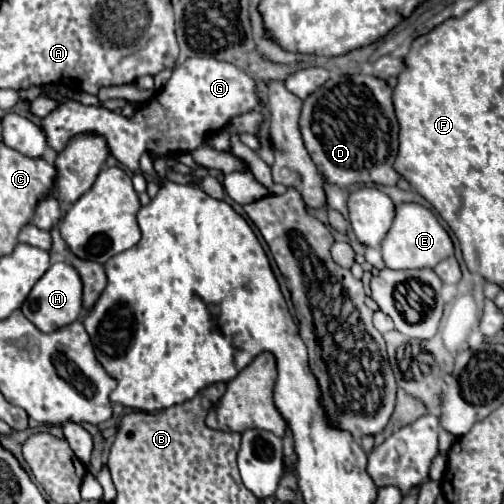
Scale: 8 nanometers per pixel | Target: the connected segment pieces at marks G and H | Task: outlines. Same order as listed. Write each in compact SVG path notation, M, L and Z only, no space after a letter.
M187 58L181 66L173 68L173 74L161 94L137 108L131 120L103 106L85 106L81 102L67 100L41 118L41 130L47 138L47 146L55 152L61 152L71 136L79 132L97 132L107 138L111 154L131 172L137 172L143 152L149 152L151 156L167 156L179 148L189 152L201 146L209 132L221 130L233 116L251 112L257 104L259 98L255 94L255 82L237 66L215 58Z
M55 262L49 266L49 270L37 280L33 290L29 292L27 300L23 302L21 310L23 314L41 330L41 332L53 332L57 328L63 328L71 322L75 322L83 310L81 306L81 278L77 270L65 262Z

